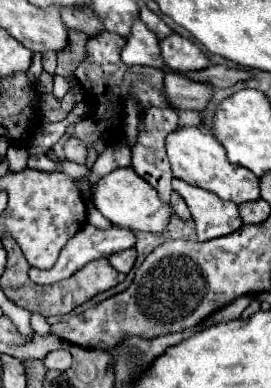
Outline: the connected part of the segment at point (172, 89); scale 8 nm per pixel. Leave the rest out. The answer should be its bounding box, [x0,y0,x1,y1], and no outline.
[164,72,214,110]

